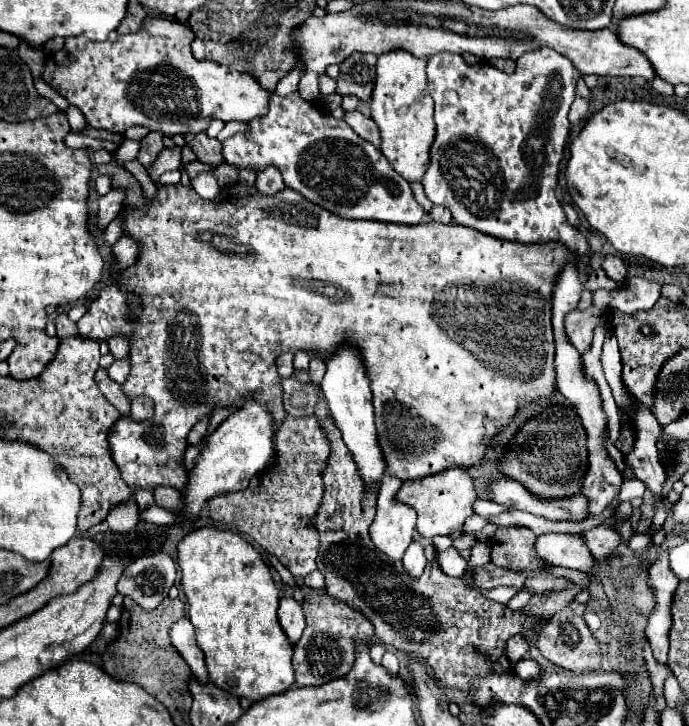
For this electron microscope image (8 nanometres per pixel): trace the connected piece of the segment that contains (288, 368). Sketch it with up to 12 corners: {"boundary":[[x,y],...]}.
{"boundary":[[283,352],[277,358],[279,376],[291,376],[293,352]]}

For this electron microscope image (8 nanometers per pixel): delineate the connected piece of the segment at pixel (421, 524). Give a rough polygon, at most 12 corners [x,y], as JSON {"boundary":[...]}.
{"boundary":[[463,468],[403,482],[423,538],[459,532],[479,500]]}

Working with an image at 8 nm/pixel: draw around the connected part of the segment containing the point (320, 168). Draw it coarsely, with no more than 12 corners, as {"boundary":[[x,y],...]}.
{"boundary":[[271,94],[223,142],[349,220],[425,212],[381,150],[313,102]]}

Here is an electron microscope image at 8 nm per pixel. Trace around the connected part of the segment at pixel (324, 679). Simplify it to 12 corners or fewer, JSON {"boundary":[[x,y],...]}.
{"boundary":[[311,590],[295,644],[297,686],[345,676],[373,624],[339,598]]}

